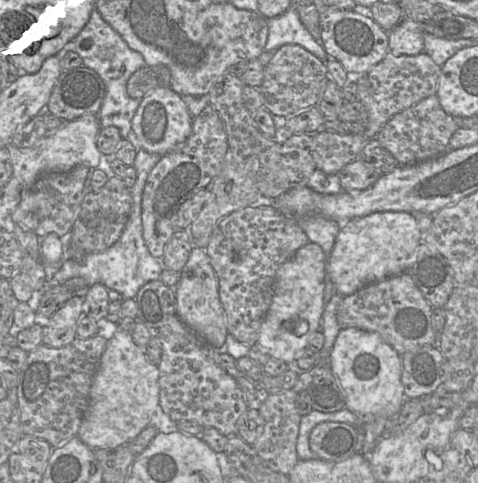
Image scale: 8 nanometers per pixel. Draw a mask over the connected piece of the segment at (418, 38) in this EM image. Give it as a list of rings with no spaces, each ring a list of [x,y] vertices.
[[[403,18],[388,32],[388,50],[395,56],[414,56],[423,52],[424,32],[420,25]]]

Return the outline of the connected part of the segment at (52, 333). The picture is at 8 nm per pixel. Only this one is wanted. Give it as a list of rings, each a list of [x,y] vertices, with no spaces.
[[[74,296],[51,317],[40,320],[42,325],[42,343],[52,348],[62,348],[77,337],[77,325],[82,312],[83,297]]]

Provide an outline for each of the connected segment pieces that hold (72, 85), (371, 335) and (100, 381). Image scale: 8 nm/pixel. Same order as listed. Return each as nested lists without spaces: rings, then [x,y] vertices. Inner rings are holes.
[[[83,63],[62,70],[52,88],[46,110],[63,121],[96,114],[104,96],[99,75]]]
[[[354,327],[341,329],[330,354],[330,367],[344,395],[345,408],[358,417],[396,416],[407,400],[401,381],[401,356],[377,332]]]
[[[108,329],[106,348],[90,389],[88,407],[77,436],[91,449],[129,445],[149,424],[159,405],[159,369],[133,341],[130,331]]]

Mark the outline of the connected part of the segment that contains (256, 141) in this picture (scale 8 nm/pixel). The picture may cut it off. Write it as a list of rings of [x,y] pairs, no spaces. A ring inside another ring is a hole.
[[[225,73],[210,89],[209,103],[221,117],[228,140],[228,150],[221,172],[205,187],[208,198],[189,227],[193,246],[206,249],[216,224],[228,214],[254,204],[260,197],[277,198],[291,189],[281,168],[280,145],[265,136],[242,99],[244,84],[240,77]]]

